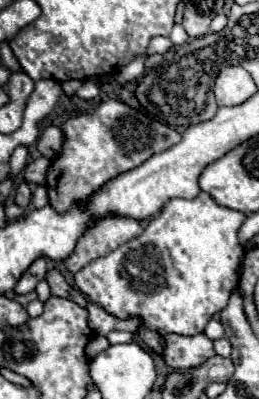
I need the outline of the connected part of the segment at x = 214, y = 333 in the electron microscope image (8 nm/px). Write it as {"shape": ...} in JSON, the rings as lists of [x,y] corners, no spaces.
{"shape":[[[213,318],[213,320],[207,324],[205,336],[211,338],[211,340],[217,340],[217,338],[223,338],[223,336],[225,336],[225,330],[223,330],[223,326],[221,326],[221,322],[219,322],[217,318]]]}

